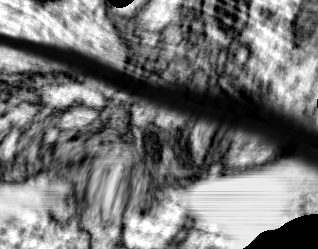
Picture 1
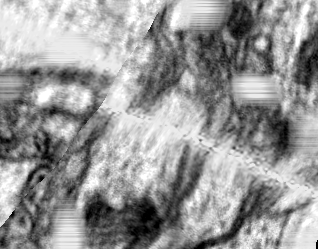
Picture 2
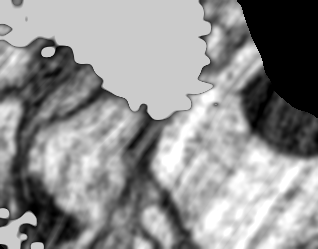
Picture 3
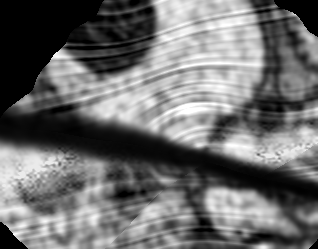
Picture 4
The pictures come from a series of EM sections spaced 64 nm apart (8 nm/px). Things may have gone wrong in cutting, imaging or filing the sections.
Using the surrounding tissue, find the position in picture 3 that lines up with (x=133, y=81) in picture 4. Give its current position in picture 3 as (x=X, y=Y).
(x=230, y=123)

